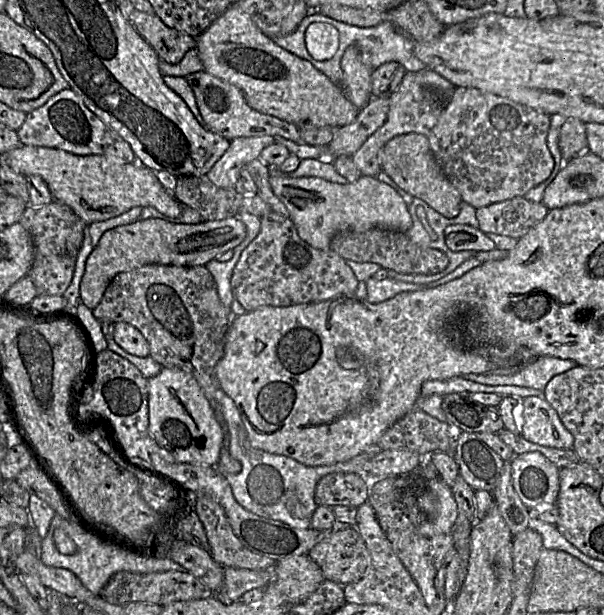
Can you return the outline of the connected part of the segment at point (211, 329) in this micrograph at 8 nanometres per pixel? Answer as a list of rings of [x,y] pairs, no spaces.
[[[148,264],[119,273],[111,281],[100,303],[92,312],[101,322],[126,322],[136,327],[148,341],[149,357],[163,367],[192,373],[213,405],[222,427],[224,419],[228,429],[239,434],[241,424],[239,410],[235,402],[221,389],[215,373],[216,365],[224,355],[226,333],[236,315],[232,313],[230,307],[221,302],[215,280],[205,266]]]

